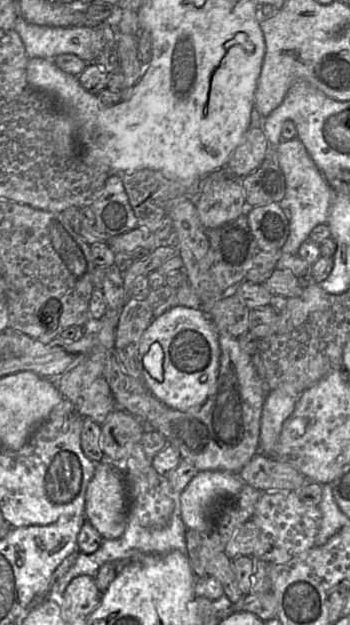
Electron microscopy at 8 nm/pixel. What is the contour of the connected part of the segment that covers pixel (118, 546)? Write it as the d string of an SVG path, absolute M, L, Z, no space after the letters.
M180 496L175 503L175 508L169 523L161 528L146 528L139 524L136 518L129 518L124 533L116 539L103 539L100 547L92 554L78 552L74 564L64 577L56 583L56 595L50 594L51 598L60 599L69 583L79 575L95 576L98 569L107 562L125 563L128 560L139 558L138 555L165 554L171 551L180 551L187 555L186 533L187 527L181 519Z

